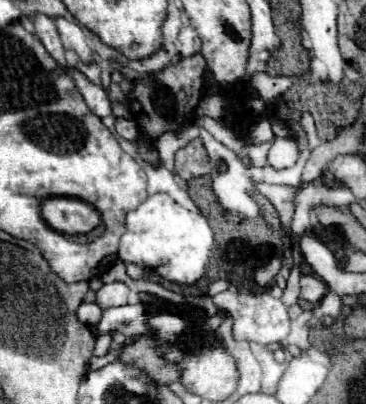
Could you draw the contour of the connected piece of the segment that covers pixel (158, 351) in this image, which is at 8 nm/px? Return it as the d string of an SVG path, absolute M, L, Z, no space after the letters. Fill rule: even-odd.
M139 338L135 342L125 342L125 346L119 354L119 362L143 370L155 384L169 386L171 382L177 380L181 370L175 366L169 366L161 358L161 354L163 354L163 348L155 348L153 340Z

